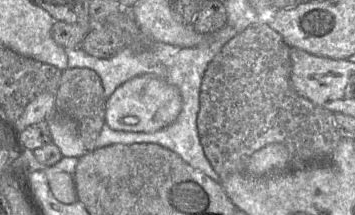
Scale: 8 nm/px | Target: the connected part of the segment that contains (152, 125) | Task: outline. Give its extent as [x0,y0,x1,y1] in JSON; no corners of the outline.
[105,74,182,133]

